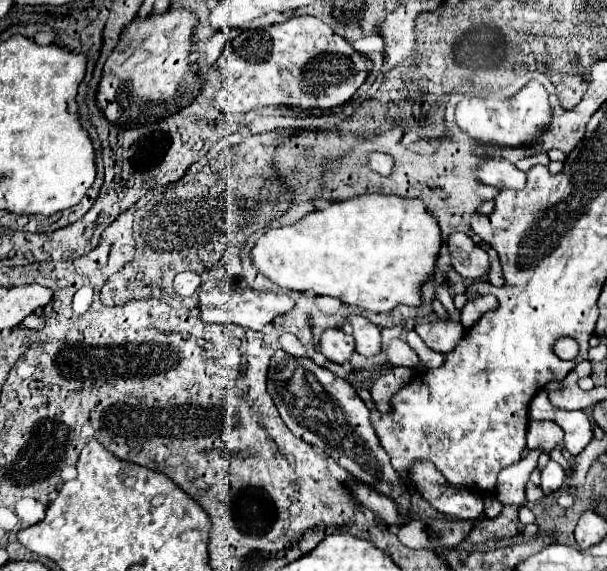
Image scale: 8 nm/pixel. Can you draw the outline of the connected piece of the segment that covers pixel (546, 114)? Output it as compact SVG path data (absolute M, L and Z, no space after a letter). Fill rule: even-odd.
M536 80L528 82L516 96L508 98L508 100L490 100L490 98L464 98L458 108L456 108L456 122L458 126L484 142L494 142L496 146L520 146L528 140L532 140L532 136L536 136L536 128L548 124L550 120L550 104L548 104L548 94L544 90L544 86Z

